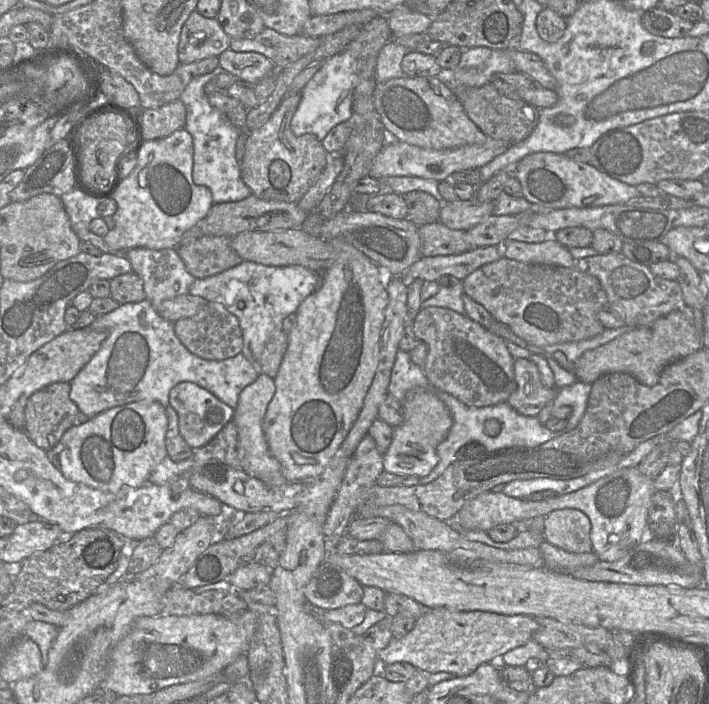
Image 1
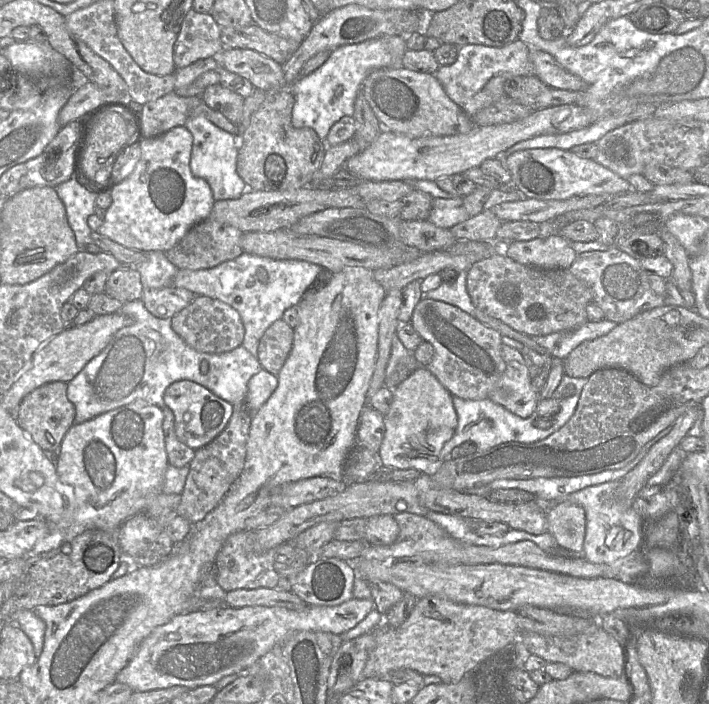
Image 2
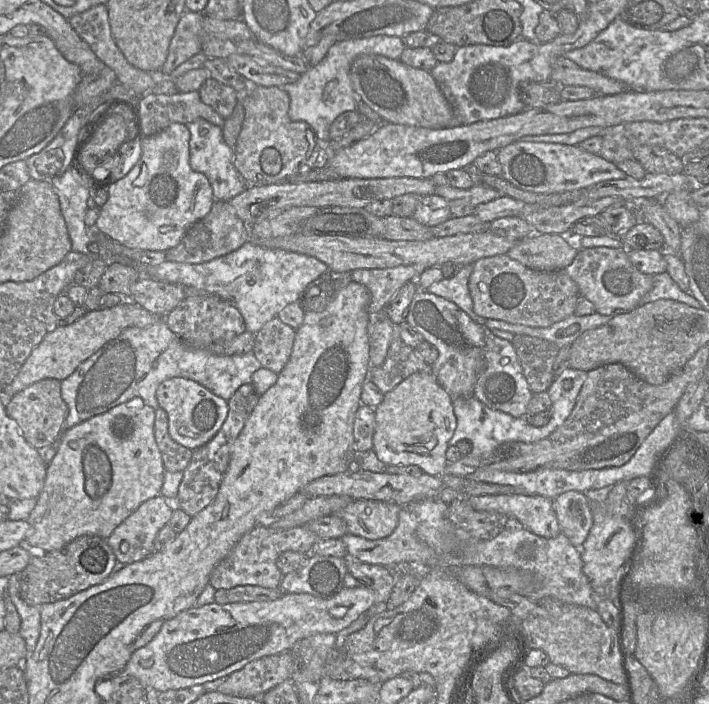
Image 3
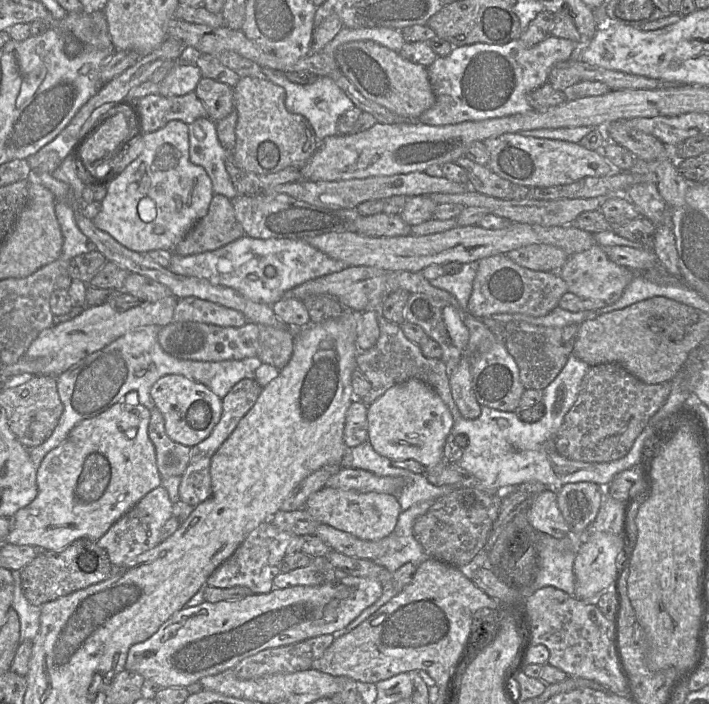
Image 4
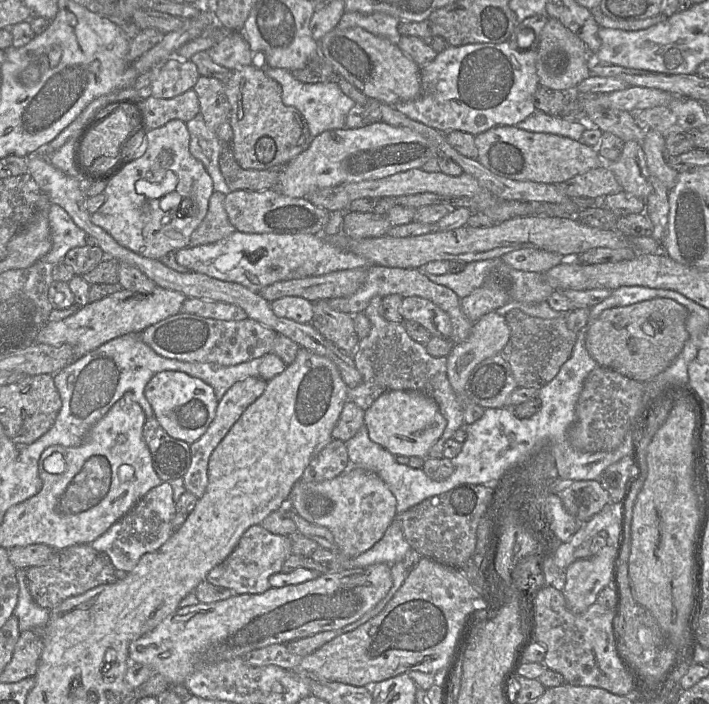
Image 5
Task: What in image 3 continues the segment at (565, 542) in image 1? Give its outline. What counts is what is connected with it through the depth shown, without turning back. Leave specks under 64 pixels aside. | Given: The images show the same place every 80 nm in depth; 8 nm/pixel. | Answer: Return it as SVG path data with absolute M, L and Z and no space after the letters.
M566 491L553 499L553 508L561 529L569 541L580 548L593 526L590 500L585 492Z

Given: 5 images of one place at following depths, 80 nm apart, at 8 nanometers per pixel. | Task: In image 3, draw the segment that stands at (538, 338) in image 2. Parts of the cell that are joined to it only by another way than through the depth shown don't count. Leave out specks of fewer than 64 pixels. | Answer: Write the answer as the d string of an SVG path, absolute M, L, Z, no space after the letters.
M596 311L593 314L583 316L576 314L570 315L546 328L512 324L496 319L486 319L483 326L490 330L500 329L512 334L516 333L541 338L562 348L567 345L572 345L583 332L606 324L612 317L611 315L602 314Z

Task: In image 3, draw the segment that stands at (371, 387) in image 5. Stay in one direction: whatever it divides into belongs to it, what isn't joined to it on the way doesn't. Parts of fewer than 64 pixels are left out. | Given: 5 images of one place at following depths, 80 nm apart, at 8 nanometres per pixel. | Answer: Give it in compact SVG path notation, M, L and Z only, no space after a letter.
M394 324L392 341L385 361L382 365L370 369L369 379L386 394L416 372L432 373L432 366L422 359L416 349L402 341L399 325Z

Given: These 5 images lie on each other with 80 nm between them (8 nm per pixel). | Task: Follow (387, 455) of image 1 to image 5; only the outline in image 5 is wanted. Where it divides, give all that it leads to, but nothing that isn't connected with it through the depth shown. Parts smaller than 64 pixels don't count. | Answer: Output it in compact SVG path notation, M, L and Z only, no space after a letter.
M406 390L383 393L365 410L364 423L369 438L394 456L415 456L426 459L430 448L443 434L447 425L437 403L429 396Z

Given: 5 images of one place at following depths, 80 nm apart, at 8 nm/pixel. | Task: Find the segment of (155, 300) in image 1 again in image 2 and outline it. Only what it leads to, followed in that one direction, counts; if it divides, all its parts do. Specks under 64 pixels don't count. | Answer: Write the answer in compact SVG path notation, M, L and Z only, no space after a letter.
M150 251L144 261L135 265L135 269L140 273L144 289L174 286L173 281L178 271L162 251Z

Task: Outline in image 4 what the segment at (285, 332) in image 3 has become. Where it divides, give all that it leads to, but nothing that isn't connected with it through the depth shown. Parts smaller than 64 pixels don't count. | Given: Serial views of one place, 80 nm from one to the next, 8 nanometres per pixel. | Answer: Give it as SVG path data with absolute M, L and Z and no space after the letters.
M261 325L257 357L262 363L283 369L292 357L294 338L290 330Z

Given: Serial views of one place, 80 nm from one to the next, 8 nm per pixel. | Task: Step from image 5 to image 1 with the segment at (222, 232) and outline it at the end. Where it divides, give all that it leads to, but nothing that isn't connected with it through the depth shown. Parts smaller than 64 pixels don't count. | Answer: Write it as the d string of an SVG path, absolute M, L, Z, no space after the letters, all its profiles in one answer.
M203 236L188 244L179 244L176 250L188 272L197 279L203 279L237 266L243 261L232 248L231 238L233 237Z

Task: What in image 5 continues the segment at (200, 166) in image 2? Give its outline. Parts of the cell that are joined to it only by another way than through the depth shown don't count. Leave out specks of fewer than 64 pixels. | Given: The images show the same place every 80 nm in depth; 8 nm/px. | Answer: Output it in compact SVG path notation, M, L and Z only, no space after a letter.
M200 113L186 122L186 125L190 135L190 153L203 163L212 178L214 191L225 195L229 194L231 189L225 182L219 167L222 142L217 137L216 132L206 126Z

